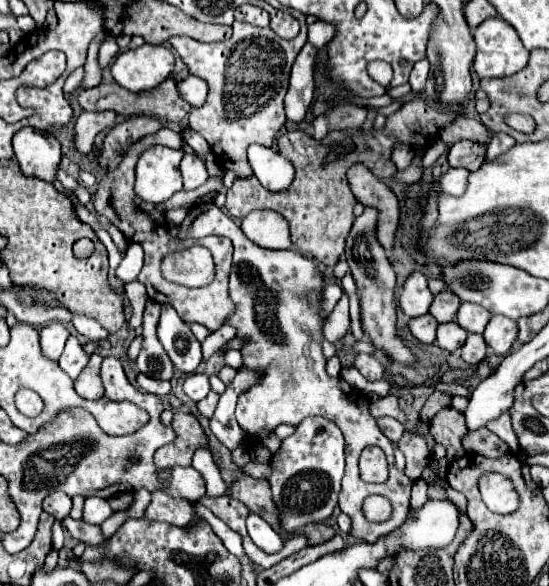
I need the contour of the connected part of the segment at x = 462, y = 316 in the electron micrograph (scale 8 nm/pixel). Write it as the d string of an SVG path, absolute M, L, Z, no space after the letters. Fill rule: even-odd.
M462 303L456 315L456 323L468 333L482 333L490 321L490 311L484 311L476 303Z

